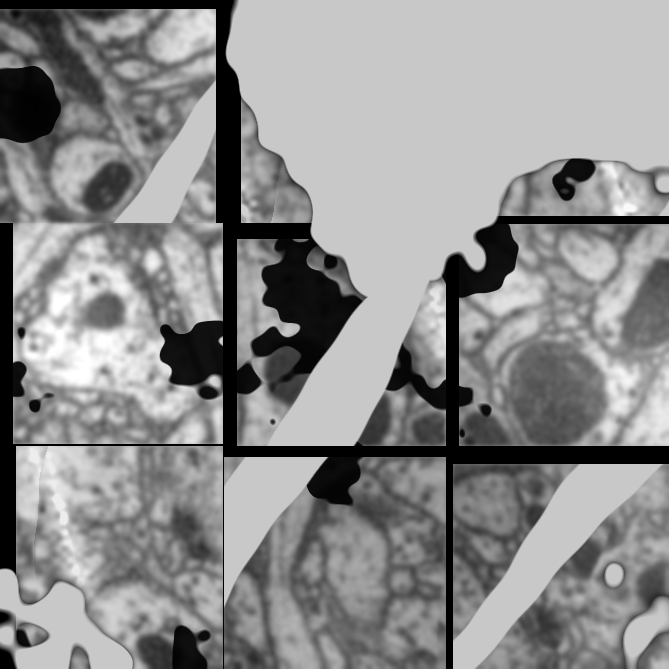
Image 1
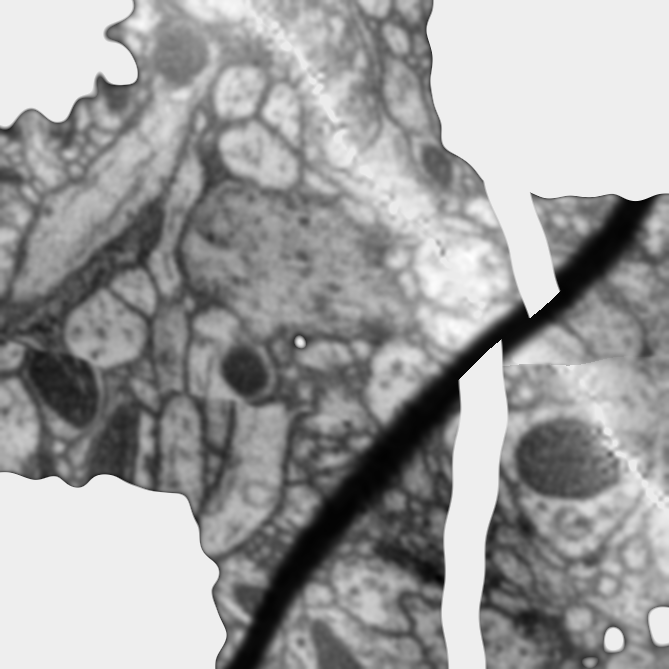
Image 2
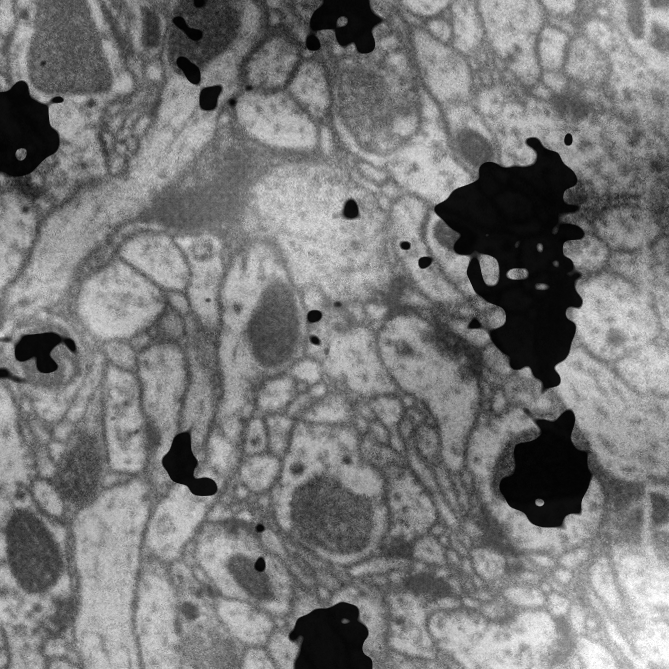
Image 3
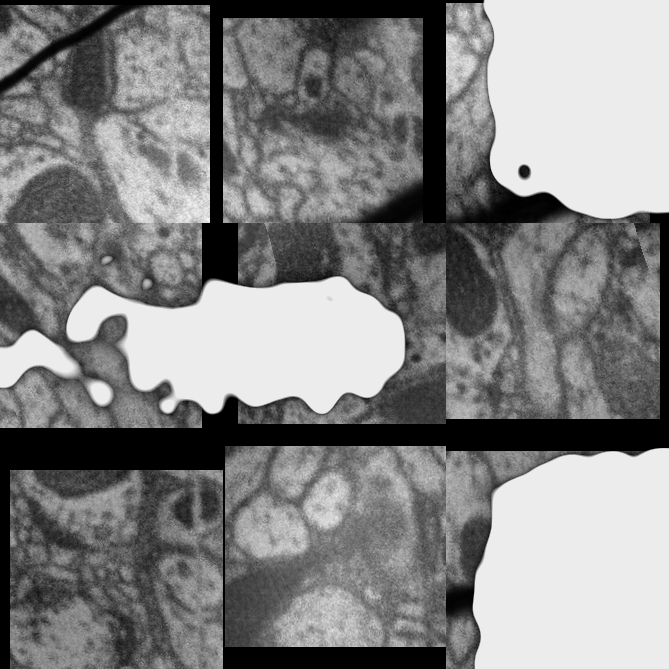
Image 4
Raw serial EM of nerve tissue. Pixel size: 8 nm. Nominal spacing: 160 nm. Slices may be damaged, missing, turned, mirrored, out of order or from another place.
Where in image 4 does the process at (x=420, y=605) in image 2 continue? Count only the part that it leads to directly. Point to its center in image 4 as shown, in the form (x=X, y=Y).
(x=72, y=641)

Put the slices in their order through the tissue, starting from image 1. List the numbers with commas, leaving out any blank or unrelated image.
1, 4, 3, 2

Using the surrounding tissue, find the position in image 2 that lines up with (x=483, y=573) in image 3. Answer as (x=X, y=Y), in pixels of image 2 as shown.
(x=505, y=562)

